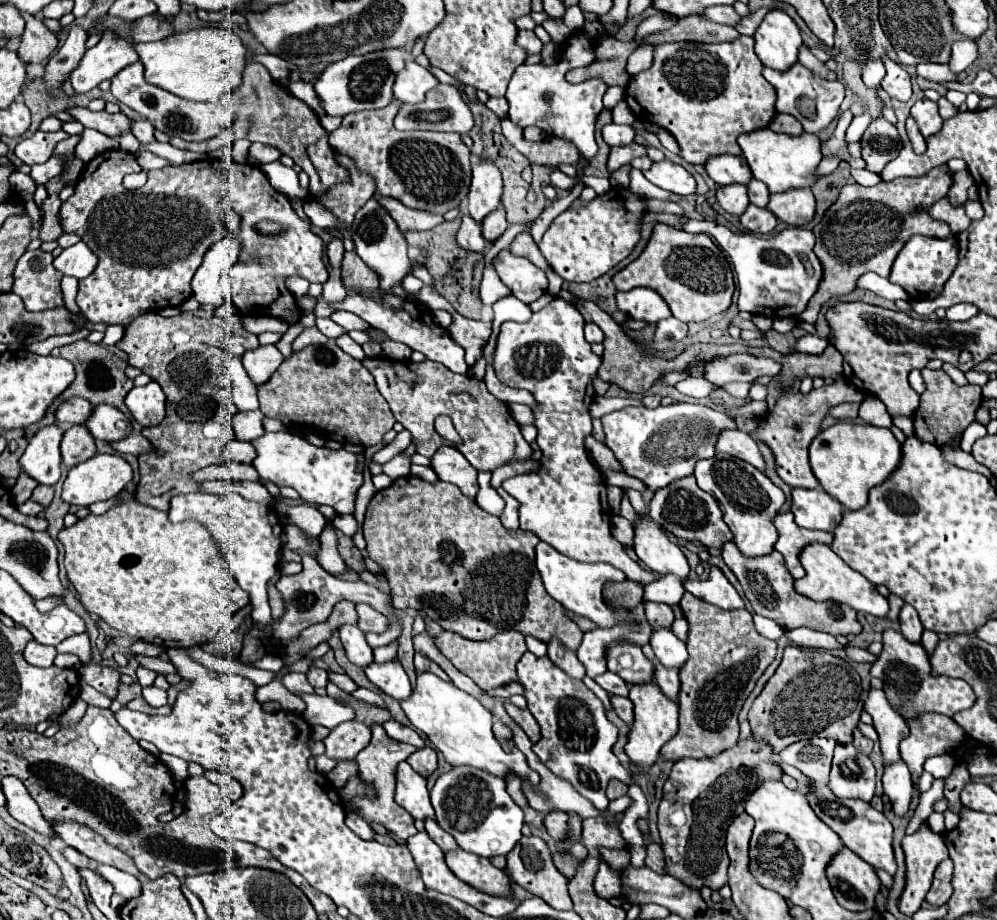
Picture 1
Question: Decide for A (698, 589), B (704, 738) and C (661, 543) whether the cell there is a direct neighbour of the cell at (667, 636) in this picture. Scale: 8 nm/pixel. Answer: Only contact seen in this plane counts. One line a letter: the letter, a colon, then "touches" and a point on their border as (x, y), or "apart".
A: apart
B: touches (686, 658)
C: apart

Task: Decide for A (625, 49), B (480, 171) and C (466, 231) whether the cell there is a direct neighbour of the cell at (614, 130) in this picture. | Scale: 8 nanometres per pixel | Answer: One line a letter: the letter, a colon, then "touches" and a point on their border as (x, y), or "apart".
A: apart
B: apart
C: apart

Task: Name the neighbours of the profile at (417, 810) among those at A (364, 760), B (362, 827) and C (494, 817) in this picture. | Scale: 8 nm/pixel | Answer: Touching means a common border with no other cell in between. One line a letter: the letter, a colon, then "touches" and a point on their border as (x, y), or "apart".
A: touches (394, 793)
B: apart
C: touches (431, 804)

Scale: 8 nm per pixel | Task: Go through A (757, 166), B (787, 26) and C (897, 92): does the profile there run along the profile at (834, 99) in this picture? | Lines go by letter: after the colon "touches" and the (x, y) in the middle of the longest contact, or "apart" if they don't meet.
A: touches (811, 133)
B: touches (778, 70)
C: apart

